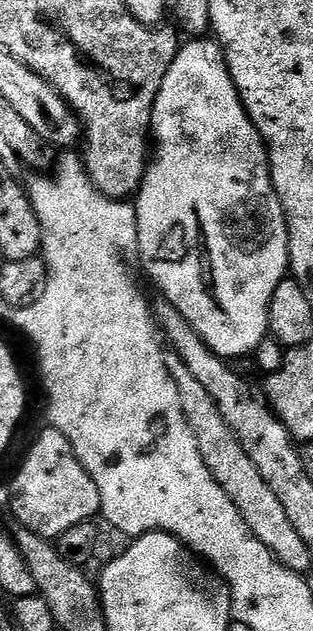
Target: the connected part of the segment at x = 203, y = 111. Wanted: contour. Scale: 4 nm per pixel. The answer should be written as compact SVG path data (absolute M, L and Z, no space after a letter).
M195 38L184 43L175 55L173 66L165 74L165 82L161 82L161 90L155 99L153 114L151 115L151 131L153 140L159 145L154 145L153 159L148 163L146 172L143 173L143 183L134 197L135 213L137 214L137 247L139 247L139 260L143 268L159 283L159 288L164 292L166 299L175 305L176 310L184 316L187 323L199 333L203 343L220 358L231 356L247 356L263 339L268 339L269 310L271 299L282 280L288 279L289 265L291 262L291 244L287 240L287 218L283 215L283 205L275 195L275 188L264 177L269 172L269 153L267 145L263 143L263 135L255 129L243 99L235 89L231 71L227 68L227 60L223 57L223 50L211 38Z

